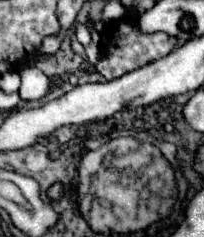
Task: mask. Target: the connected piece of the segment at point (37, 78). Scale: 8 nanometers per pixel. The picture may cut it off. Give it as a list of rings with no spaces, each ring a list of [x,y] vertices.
[[[34,67],[20,69],[20,77],[22,77],[22,85],[20,85],[18,93],[24,101],[38,101],[48,91],[64,85],[64,81],[60,81],[58,77],[48,77],[40,69],[34,69]]]

